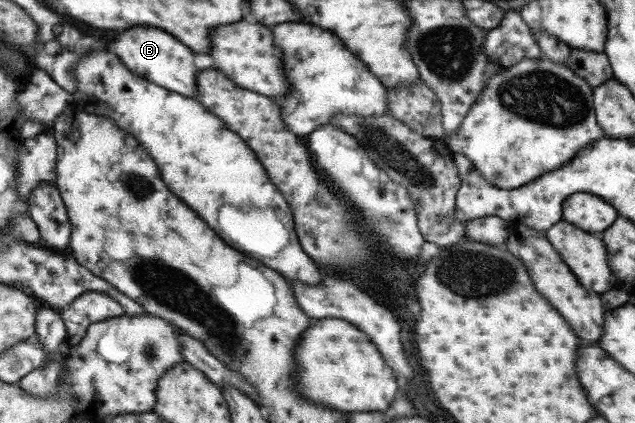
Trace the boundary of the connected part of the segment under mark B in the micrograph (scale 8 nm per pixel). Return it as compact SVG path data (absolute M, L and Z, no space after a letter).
M132 27L120 33L111 46L121 57L121 61L135 74L170 91L197 99L196 73L200 70L194 63L194 51L186 47L182 41L178 41L174 35L156 27Z

